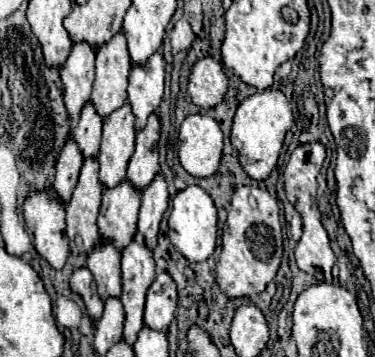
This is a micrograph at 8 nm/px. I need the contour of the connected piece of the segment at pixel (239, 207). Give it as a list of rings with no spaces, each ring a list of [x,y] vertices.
[[[254,185],[234,189],[228,219],[222,231],[222,251],[216,265],[216,281],[228,297],[252,297],[274,279],[282,259],[282,227],[276,199]]]

